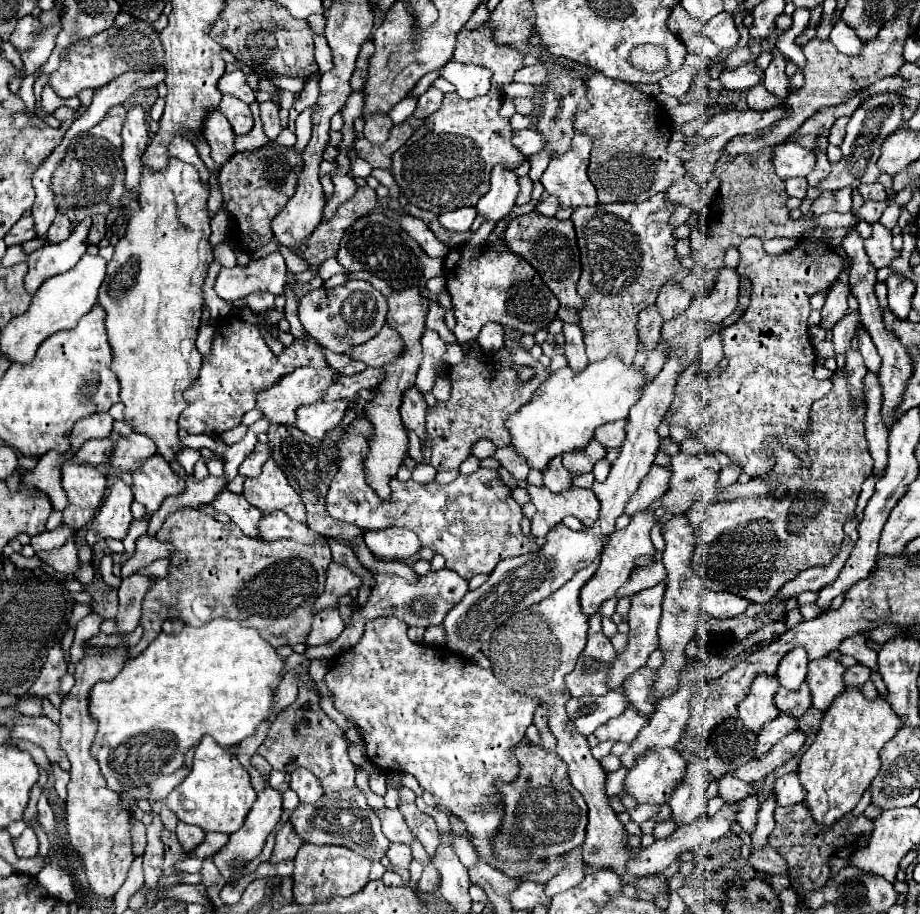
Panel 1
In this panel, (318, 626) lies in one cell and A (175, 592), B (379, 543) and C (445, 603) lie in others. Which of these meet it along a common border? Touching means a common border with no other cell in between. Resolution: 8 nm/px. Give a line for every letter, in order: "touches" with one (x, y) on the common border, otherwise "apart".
A: touches (309, 629)
B: apart
C: touches (328, 642)

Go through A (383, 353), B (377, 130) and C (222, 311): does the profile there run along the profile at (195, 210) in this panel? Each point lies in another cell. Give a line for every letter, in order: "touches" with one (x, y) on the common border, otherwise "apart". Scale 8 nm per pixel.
A: apart
B: apart
C: touches (204, 282)

